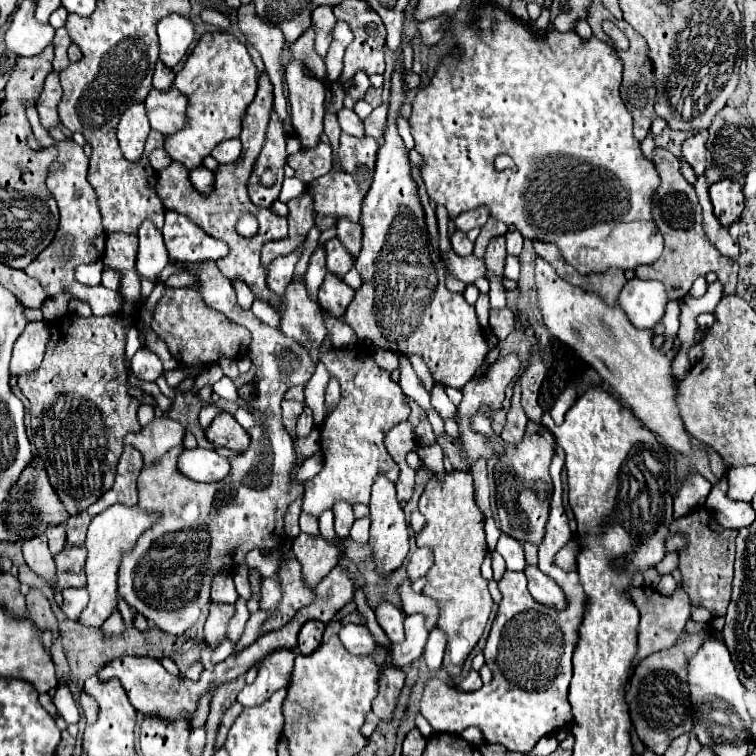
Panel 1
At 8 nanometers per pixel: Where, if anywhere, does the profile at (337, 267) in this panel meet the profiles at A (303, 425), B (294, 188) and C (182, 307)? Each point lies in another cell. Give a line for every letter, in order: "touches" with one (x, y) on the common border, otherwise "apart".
A: apart
B: apart
C: apart

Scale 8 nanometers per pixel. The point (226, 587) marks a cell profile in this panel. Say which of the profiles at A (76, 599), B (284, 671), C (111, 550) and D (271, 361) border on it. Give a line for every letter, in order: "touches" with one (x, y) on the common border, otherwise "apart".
A: apart
B: apart
C: apart
D: touches (213, 581)

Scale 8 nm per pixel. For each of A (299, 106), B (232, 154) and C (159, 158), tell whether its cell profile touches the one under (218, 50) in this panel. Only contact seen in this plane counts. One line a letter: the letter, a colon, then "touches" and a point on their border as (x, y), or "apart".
A: apart
B: touches (222, 142)
C: touches (168, 154)

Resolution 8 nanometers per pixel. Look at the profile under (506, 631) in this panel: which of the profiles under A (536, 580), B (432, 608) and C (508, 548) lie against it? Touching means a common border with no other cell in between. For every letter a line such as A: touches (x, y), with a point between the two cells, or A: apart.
A: touches (553, 580)
B: apart
C: touches (515, 571)

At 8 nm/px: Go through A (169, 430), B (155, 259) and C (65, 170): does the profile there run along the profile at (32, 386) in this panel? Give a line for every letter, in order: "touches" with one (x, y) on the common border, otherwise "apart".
A: touches (129, 433)
B: touches (136, 252)
C: touches (110, 314)

